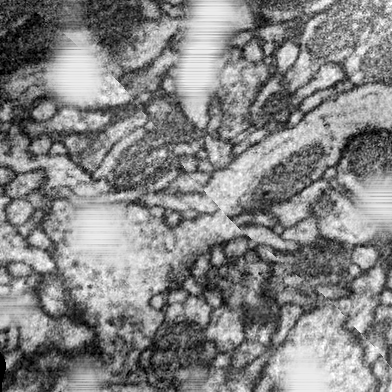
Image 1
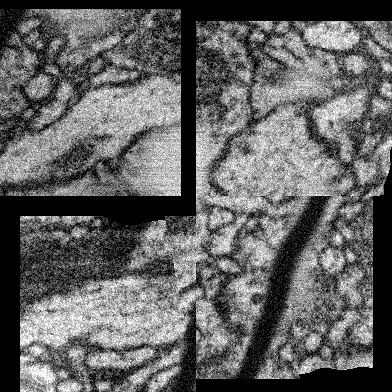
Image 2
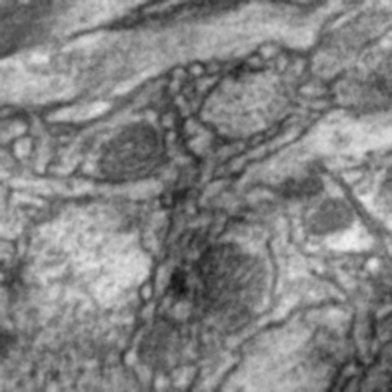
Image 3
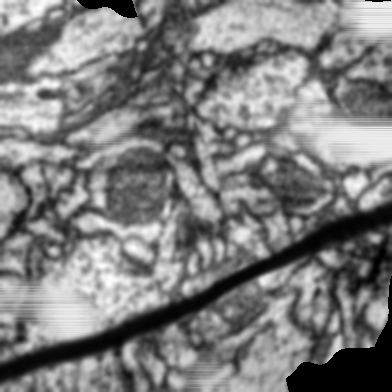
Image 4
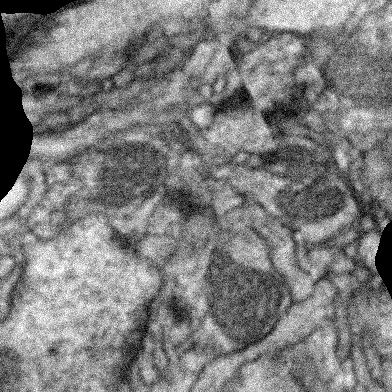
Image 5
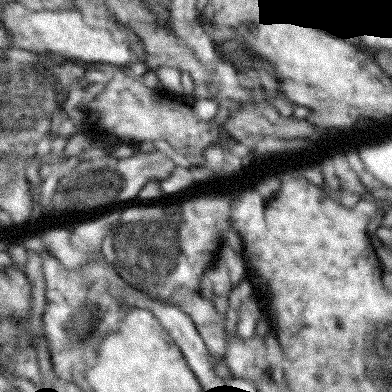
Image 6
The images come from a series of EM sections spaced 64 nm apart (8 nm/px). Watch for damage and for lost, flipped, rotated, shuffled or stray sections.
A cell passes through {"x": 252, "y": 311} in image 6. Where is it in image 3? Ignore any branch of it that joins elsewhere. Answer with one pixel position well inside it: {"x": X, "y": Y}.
{"x": 162, "y": 381}

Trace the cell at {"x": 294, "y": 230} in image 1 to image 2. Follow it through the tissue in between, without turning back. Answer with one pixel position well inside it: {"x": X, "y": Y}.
{"x": 320, "y": 66}

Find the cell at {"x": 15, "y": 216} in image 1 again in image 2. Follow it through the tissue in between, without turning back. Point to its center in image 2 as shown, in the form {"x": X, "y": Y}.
{"x": 218, "y": 217}

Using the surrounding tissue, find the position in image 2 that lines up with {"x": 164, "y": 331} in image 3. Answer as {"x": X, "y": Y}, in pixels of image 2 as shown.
{"x": 311, "y": 286}

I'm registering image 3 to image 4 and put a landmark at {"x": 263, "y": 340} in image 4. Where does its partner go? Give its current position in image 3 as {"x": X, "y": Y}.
{"x": 262, "y": 340}

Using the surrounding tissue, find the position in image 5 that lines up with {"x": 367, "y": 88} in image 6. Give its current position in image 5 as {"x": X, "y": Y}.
{"x": 42, "y": 54}

